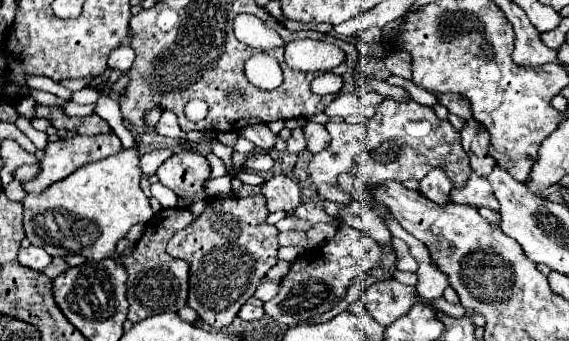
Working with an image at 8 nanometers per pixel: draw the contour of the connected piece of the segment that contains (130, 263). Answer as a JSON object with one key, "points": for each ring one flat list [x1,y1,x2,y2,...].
{"points":[[186,208,160,210,148,222,148,230,136,242,134,250,126,256,116,258,116,262,122,264,128,272,126,298,128,298,128,304,130,304,130,310,128,310,128,320,130,322,140,322,140,320,144,320,148,316,154,316,154,314,160,314,160,312,178,312,180,308,186,306,188,264,184,260,176,260,170,254,166,254,166,244,176,232,180,232,182,228,192,224,194,220,196,220,196,216]]}

